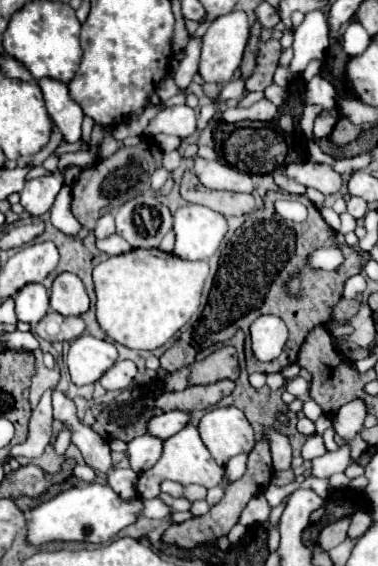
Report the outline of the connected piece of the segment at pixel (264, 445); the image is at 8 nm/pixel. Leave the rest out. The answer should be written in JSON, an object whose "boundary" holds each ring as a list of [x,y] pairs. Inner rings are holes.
{"boundary":[[[261,439],[257,441],[255,449],[249,453],[249,459],[247,459],[247,473],[231,483],[227,487],[227,493],[225,497],[209,509],[207,515],[201,515],[201,517],[193,517],[185,523],[179,523],[179,525],[171,525],[165,533],[163,533],[163,541],[165,543],[175,543],[183,549],[193,549],[195,545],[203,545],[203,543],[215,543],[221,535],[227,535],[229,529],[239,521],[239,515],[241,511],[245,509],[245,505],[259,493],[263,493],[269,483],[271,483],[271,477],[273,477],[273,465],[271,465],[271,451],[269,451],[269,441],[267,439]]]}

